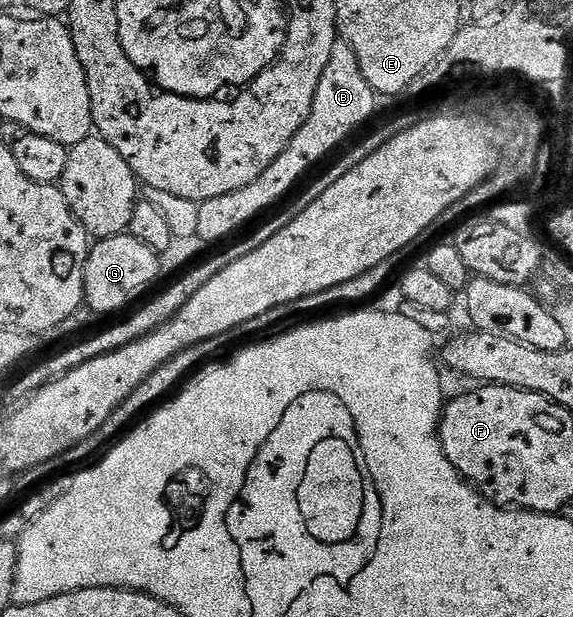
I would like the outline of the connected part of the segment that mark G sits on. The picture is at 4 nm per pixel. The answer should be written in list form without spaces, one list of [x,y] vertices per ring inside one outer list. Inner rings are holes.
[[[127,234],[96,240],[88,249],[84,271],[87,307],[96,312],[120,312],[127,304],[135,305],[141,299],[139,296],[159,278],[160,260],[161,257],[150,250],[146,242],[138,242],[138,238]]]

